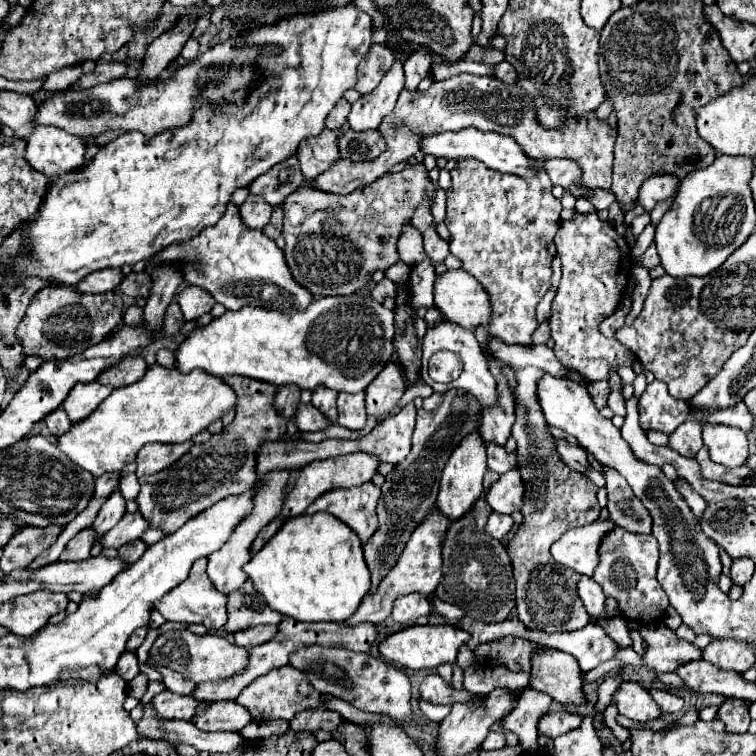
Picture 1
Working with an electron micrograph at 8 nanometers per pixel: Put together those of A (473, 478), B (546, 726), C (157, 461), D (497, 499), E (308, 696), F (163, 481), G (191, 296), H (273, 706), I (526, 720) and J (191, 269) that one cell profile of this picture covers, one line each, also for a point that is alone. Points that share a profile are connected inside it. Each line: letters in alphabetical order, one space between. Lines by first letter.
A
B
C
D
E H
F
G
I
J

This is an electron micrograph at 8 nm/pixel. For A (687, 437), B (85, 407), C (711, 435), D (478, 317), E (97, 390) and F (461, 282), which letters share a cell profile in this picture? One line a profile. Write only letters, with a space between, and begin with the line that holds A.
A
B E
C
D F

